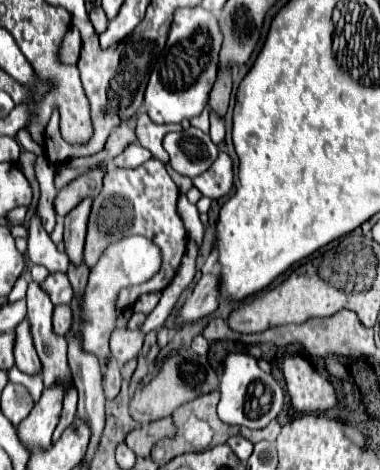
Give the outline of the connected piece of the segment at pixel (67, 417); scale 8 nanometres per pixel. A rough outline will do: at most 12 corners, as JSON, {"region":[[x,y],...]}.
{"region":[[75,387],[67,391],[59,423],[52,444],[73,423],[77,409]]}

